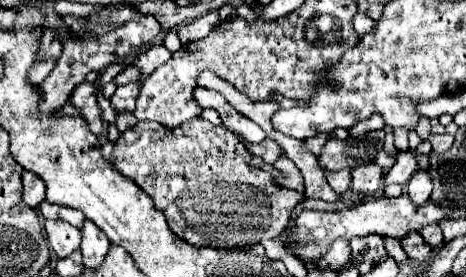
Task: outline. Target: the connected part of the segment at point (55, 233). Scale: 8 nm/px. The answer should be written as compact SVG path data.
M47 220L45 230L47 230L47 240L49 240L55 256L65 258L71 252L79 250L79 244L81 244L79 228L73 228L71 224L65 224L61 220Z

